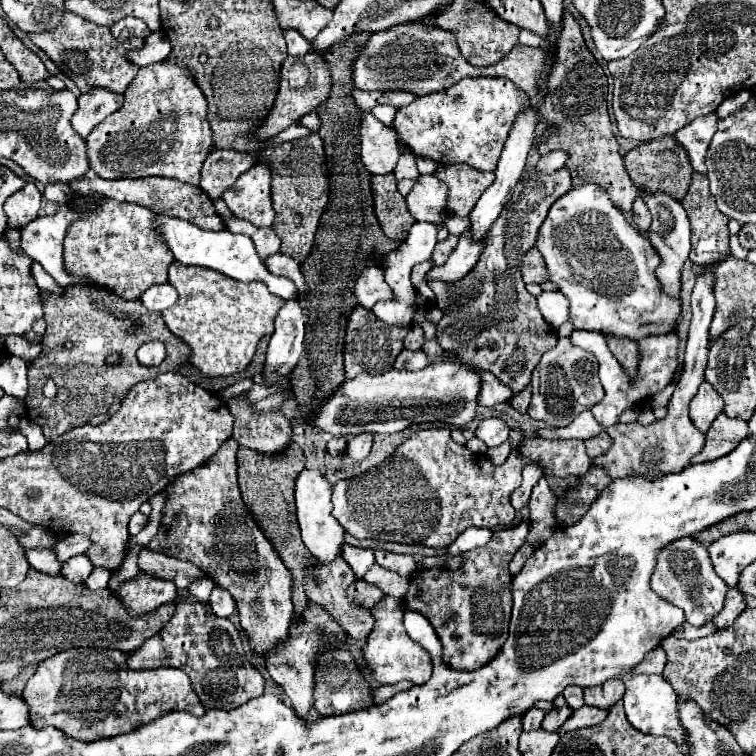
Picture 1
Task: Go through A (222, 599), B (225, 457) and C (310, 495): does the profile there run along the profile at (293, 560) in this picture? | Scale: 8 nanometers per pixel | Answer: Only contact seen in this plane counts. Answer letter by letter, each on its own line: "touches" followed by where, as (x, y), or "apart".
A: apart
B: touches (262, 531)
C: touches (294, 500)

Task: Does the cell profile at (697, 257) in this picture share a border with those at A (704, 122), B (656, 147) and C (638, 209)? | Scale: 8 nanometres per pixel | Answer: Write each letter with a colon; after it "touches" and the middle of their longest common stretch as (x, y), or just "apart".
A: touches (699, 172)
B: touches (688, 187)
C: apart

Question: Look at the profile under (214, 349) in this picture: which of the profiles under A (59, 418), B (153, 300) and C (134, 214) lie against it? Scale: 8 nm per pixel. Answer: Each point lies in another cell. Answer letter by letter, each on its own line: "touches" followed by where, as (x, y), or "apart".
A: touches (176, 335)
B: touches (177, 295)
C: touches (168, 269)

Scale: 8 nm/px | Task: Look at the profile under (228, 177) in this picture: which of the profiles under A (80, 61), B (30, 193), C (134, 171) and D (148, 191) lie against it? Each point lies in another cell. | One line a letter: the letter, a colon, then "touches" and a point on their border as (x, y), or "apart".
A: apart
B: apart
C: touches (202, 165)
D: touches (205, 192)

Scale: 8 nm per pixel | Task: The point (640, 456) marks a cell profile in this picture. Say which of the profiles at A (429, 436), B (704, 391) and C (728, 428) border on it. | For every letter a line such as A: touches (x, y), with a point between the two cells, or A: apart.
A: touches (606, 451)
B: touches (688, 410)
C: touches (700, 451)

